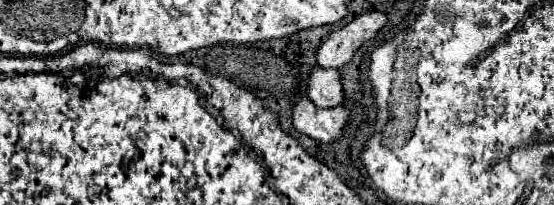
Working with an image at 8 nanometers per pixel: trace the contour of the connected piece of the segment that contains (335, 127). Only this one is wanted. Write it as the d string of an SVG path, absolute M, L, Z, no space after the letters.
M301 99L293 107L293 127L299 133L305 133L321 143L339 141L343 137L349 119L351 115L345 107L319 109L309 99Z

